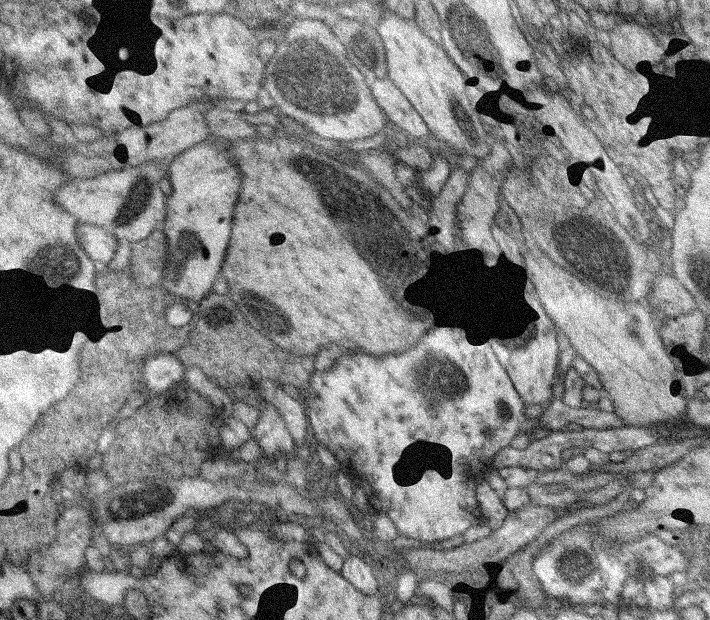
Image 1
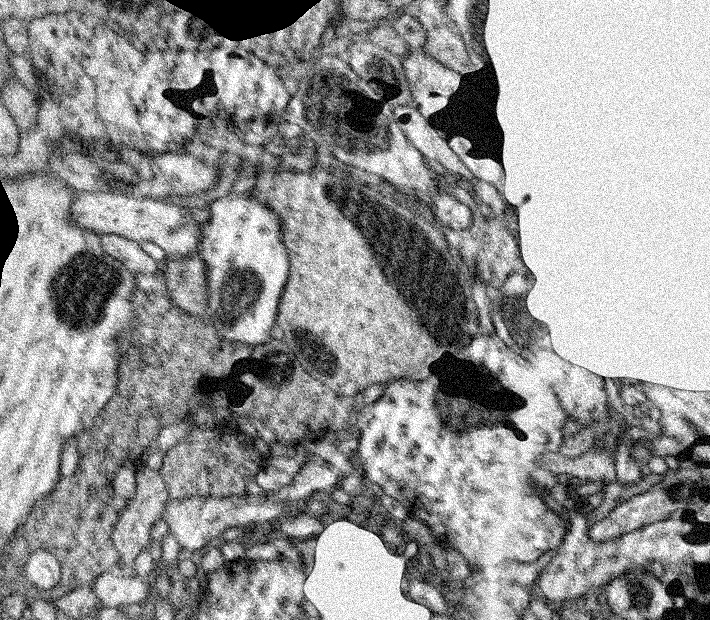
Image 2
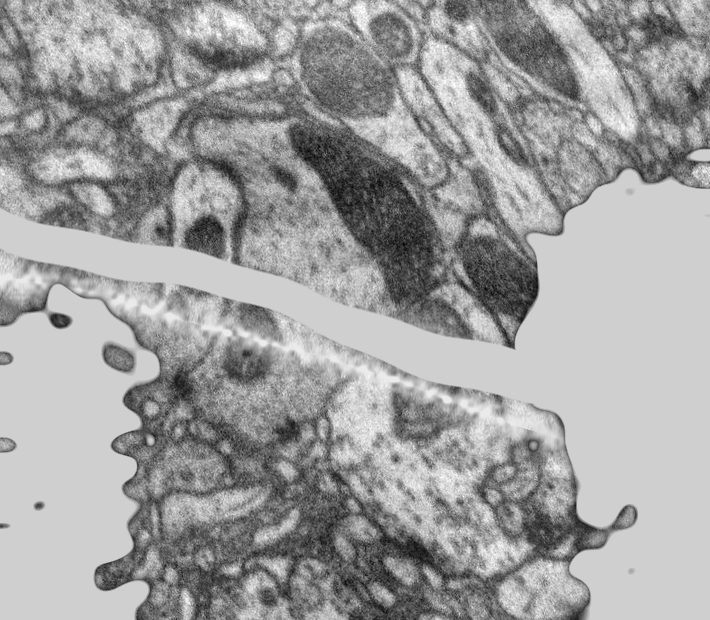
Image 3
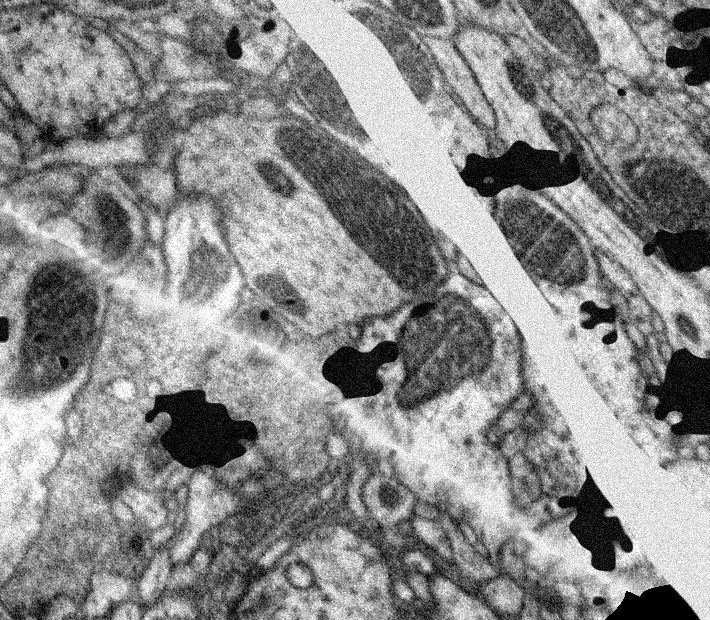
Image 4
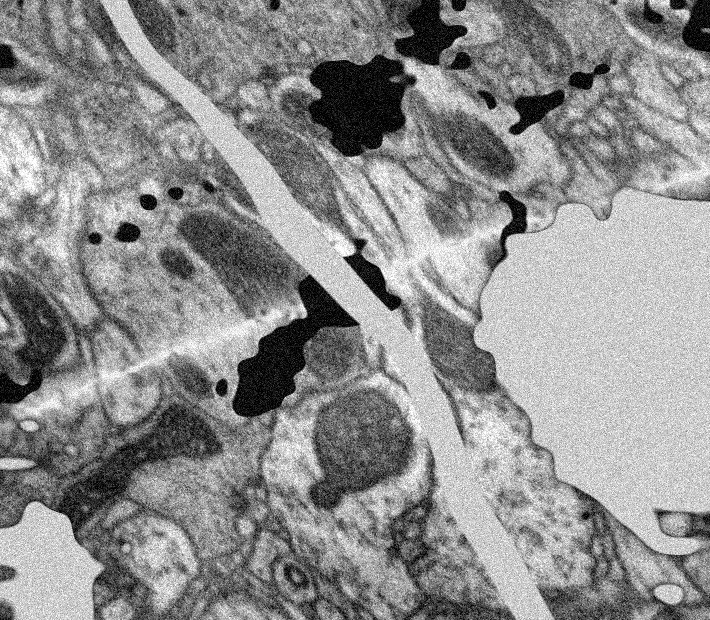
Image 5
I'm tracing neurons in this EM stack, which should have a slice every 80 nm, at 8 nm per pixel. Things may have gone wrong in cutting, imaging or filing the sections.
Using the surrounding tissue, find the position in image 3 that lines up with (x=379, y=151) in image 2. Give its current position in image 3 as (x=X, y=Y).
(x=367, y=104)

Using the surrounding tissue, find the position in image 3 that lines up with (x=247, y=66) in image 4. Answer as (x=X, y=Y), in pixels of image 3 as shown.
(x=257, y=67)

